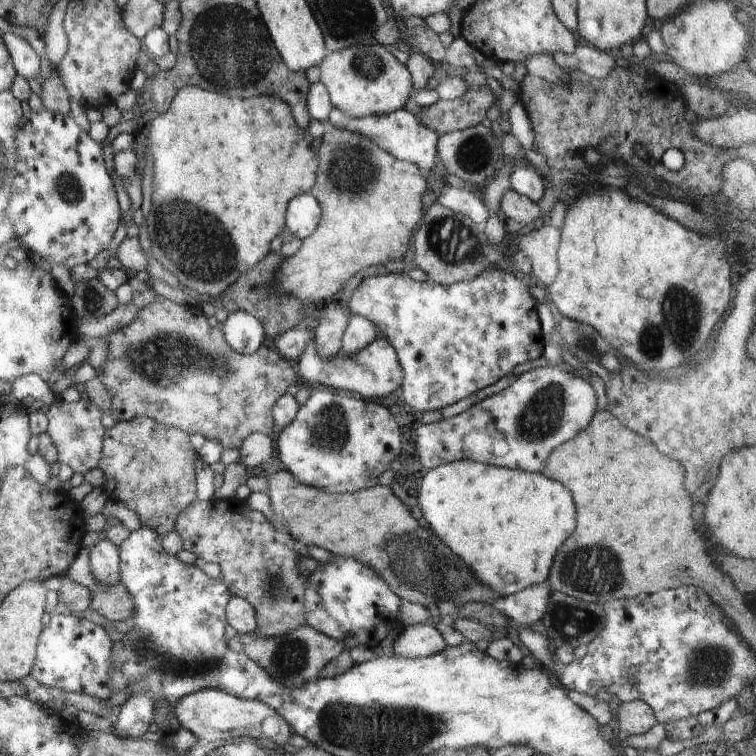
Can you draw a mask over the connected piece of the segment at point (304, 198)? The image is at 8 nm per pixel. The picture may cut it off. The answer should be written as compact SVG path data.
M308 192L293 198L287 206L286 229L301 240L309 237L319 226L321 208L319 202Z

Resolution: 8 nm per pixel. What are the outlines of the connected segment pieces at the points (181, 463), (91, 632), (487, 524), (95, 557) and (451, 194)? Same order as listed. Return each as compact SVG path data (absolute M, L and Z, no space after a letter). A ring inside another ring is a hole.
M134 417L129 421L117 422L105 429L104 456L99 462L100 468L105 471L105 495L108 500L123 502L127 508L134 510L142 527L148 527L163 538L175 530L175 520L180 512L197 499L197 458L189 435L179 428L166 426L150 417Z
M70 612L52 614L49 624L44 627L40 633L40 638L38 638L35 661L31 670L32 678L48 689L84 693L107 701L116 692L112 679L116 670L116 664L113 660L113 645L114 642L107 635L104 627L95 625Z
M461 460L425 471L420 486L418 504L430 528L458 558L466 562L466 566L472 568L482 584L490 586L503 598L548 583L548 572L560 544L576 530L576 506L572 494L566 486L542 473Z
M105 538L90 549L90 566L94 578L101 587L109 587L119 582L119 548Z
M444 185L436 196L442 206L471 218L479 227L483 227L489 216L492 216L492 213L487 210L481 194L469 191L468 188Z

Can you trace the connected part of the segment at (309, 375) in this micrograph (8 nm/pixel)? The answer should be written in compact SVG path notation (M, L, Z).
M376 338L368 346L361 348L355 355L345 357L338 353L334 358L325 359L317 354L317 346L311 340L301 352L298 363L298 375L311 384L318 382L338 390L350 390L364 398L382 398L399 391L403 383L403 368L390 341Z

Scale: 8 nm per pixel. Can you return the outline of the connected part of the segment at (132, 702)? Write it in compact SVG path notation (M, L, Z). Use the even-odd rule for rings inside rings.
M148 693L132 695L126 699L112 726L113 734L125 739L143 735L154 721L154 704L153 698Z

